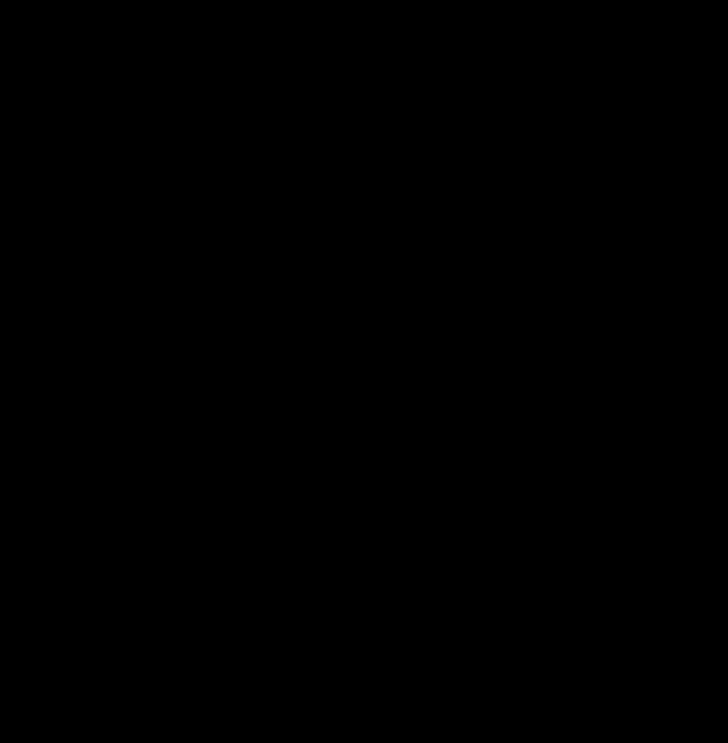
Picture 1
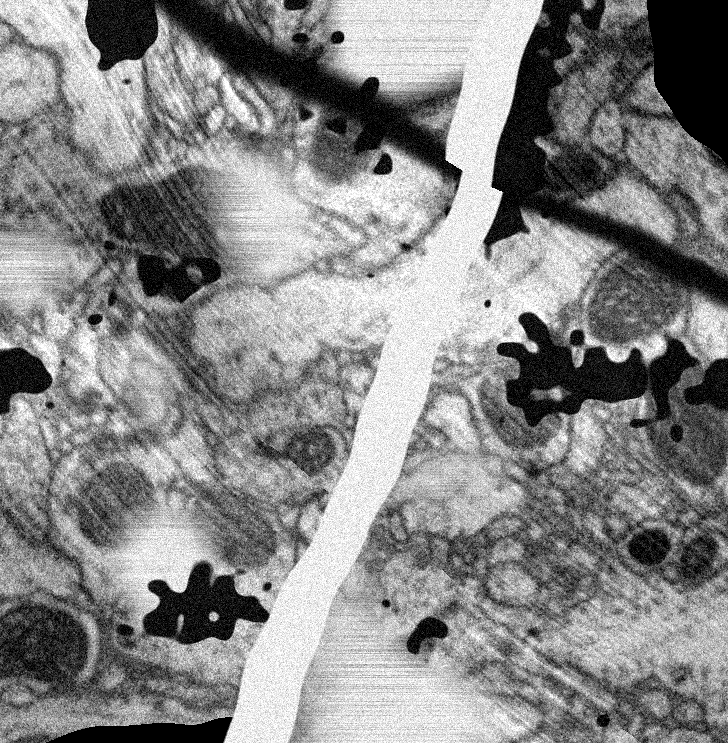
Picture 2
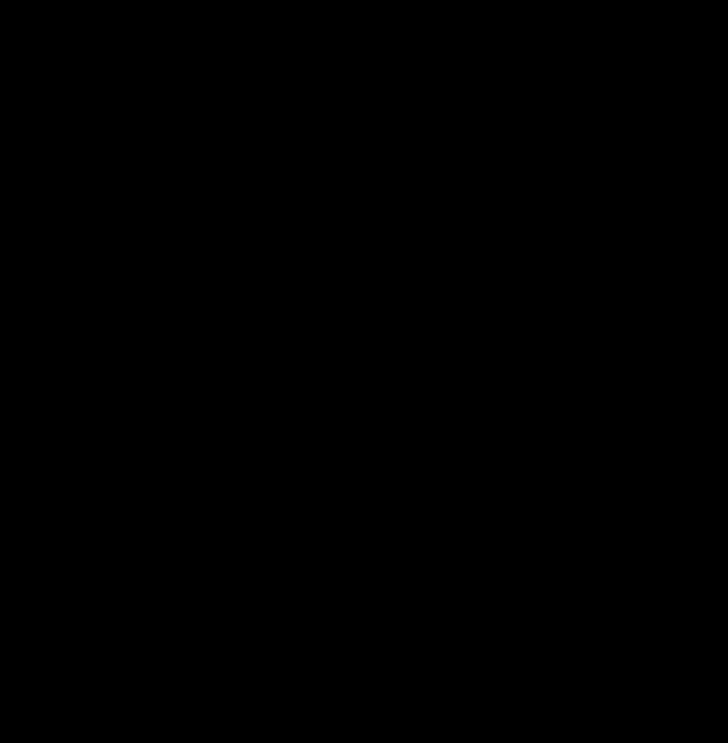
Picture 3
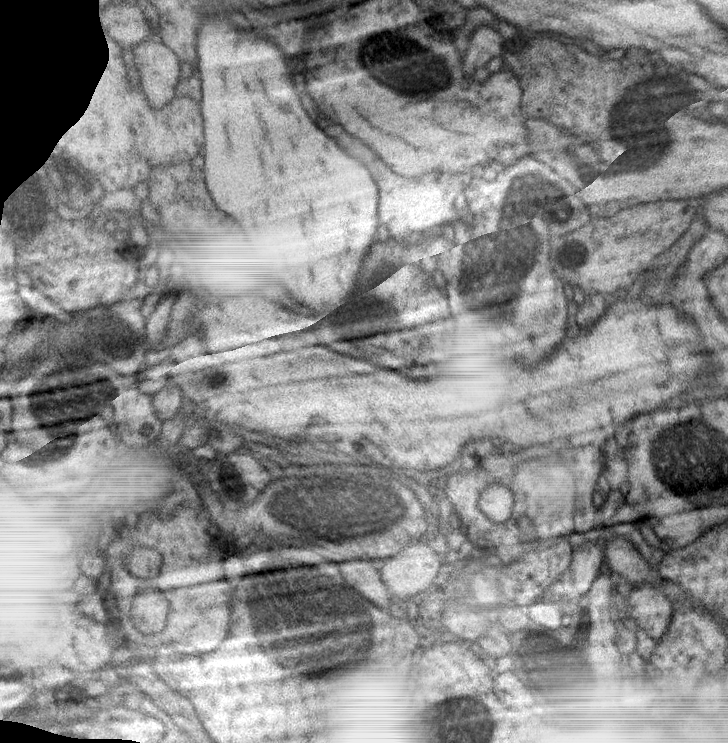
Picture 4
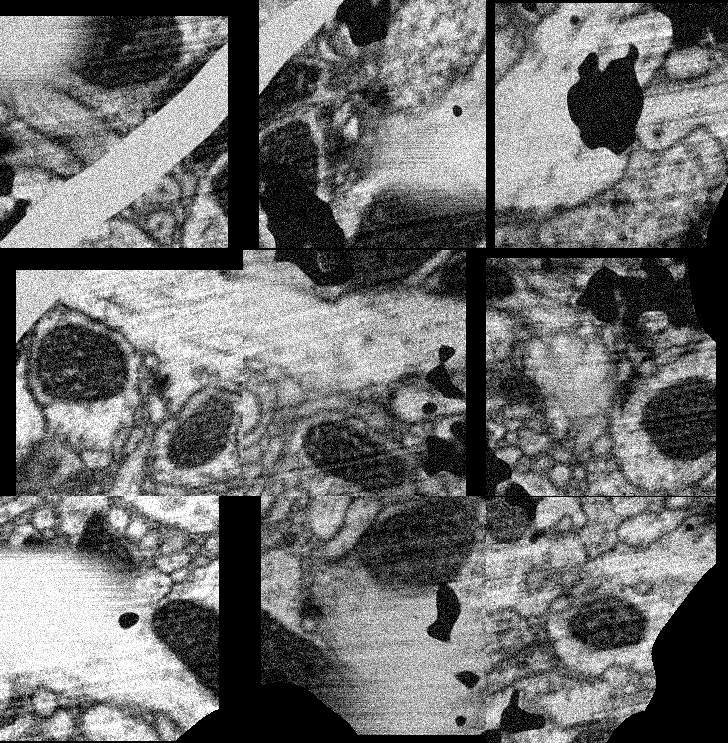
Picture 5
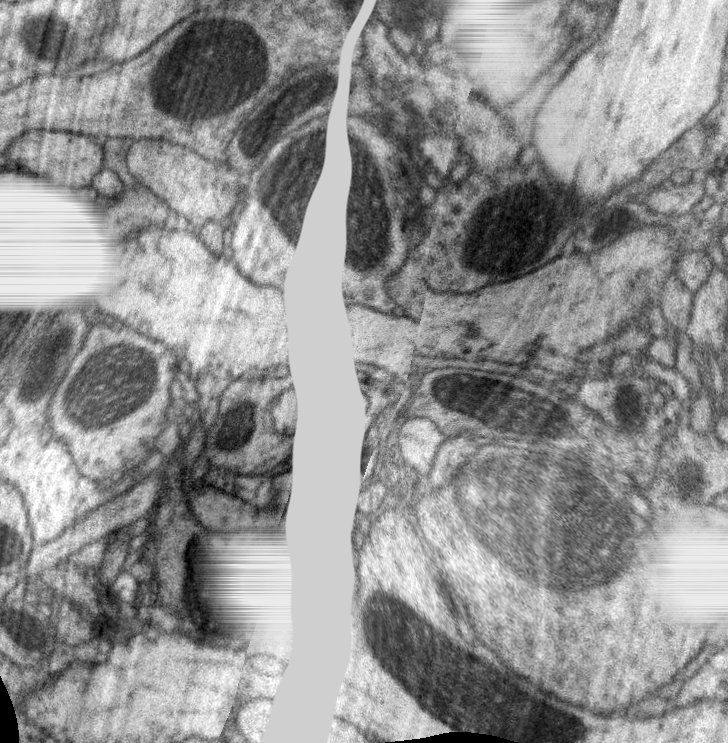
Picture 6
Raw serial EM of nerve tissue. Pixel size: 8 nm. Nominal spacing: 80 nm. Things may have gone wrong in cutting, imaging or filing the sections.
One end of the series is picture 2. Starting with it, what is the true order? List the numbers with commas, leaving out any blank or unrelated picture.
2, 5, 6, 4

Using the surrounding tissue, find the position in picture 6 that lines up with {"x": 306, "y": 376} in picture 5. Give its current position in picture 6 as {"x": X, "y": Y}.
{"x": 436, "y": 343}

